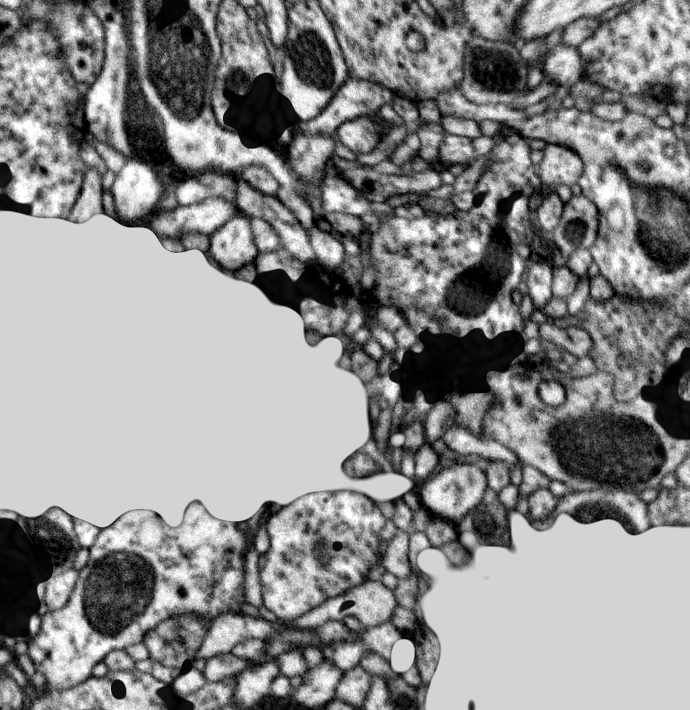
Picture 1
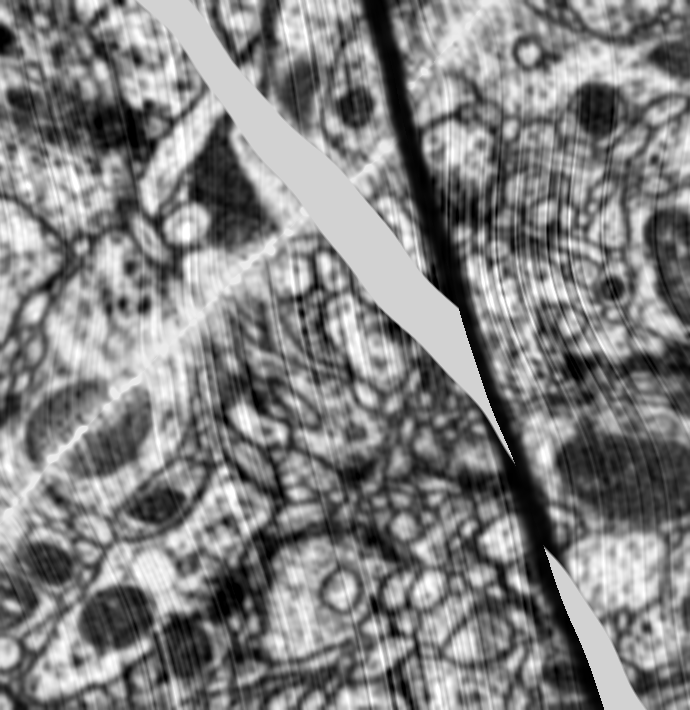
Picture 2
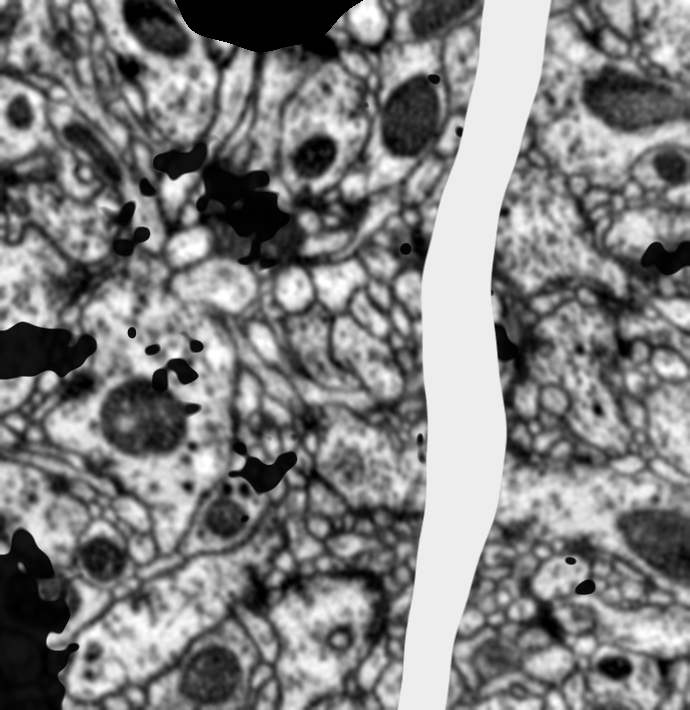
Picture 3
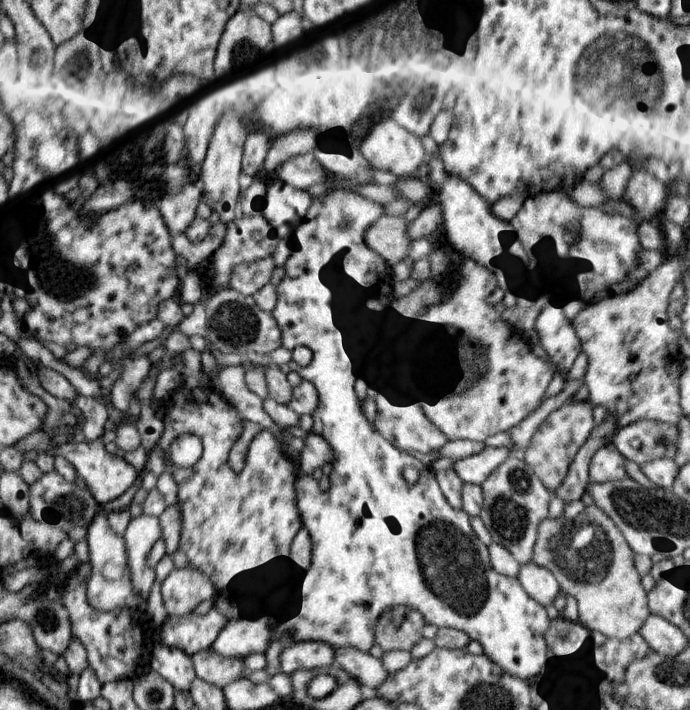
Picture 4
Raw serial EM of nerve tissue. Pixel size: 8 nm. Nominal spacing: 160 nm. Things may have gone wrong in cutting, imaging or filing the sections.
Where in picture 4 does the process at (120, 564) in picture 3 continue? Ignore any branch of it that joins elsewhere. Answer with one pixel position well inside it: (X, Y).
(514, 499)

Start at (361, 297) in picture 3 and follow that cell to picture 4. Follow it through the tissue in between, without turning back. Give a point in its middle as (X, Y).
(301, 141)

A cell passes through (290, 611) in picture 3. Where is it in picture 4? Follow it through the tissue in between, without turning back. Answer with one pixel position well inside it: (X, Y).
(244, 532)

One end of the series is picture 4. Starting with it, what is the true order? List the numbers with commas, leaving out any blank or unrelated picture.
4, 1, 2, 3

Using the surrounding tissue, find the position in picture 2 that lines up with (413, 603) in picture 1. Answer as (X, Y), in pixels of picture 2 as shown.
(448, 646)

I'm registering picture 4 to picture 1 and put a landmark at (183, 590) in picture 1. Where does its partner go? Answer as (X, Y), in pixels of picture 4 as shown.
(391, 569)

